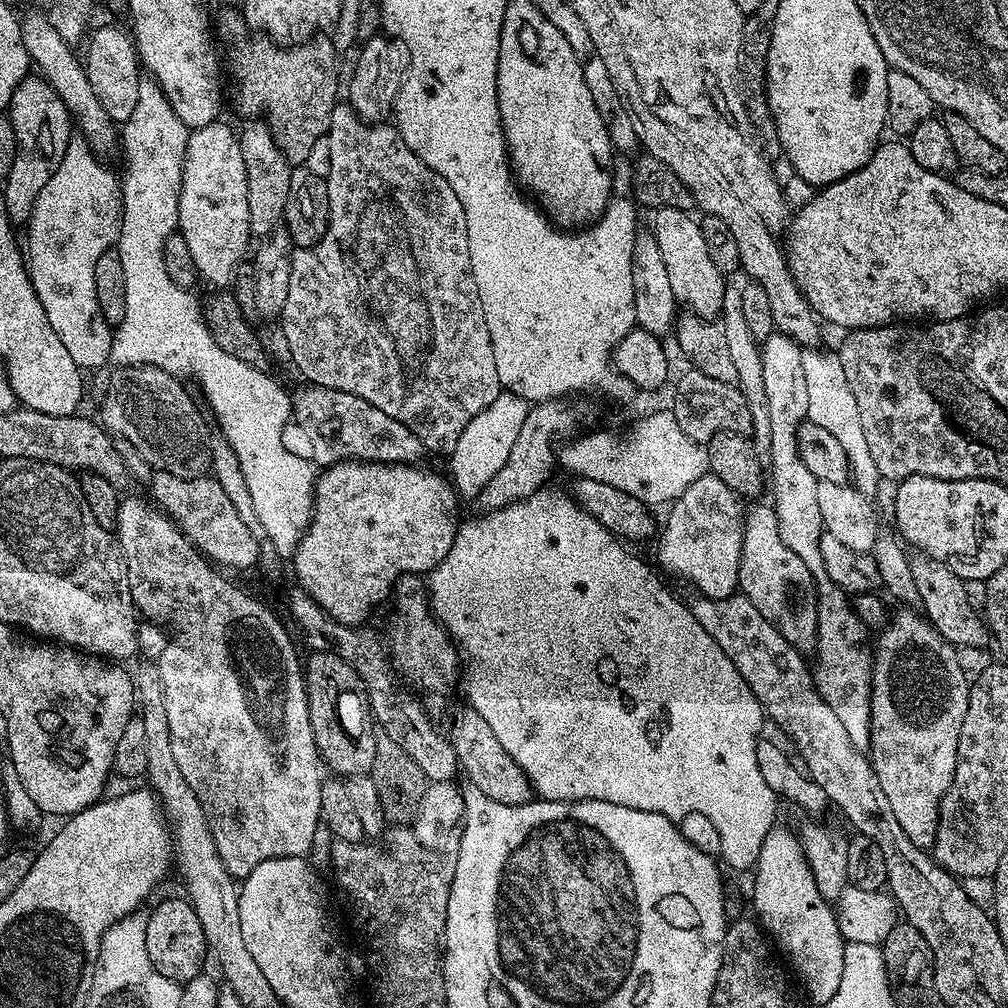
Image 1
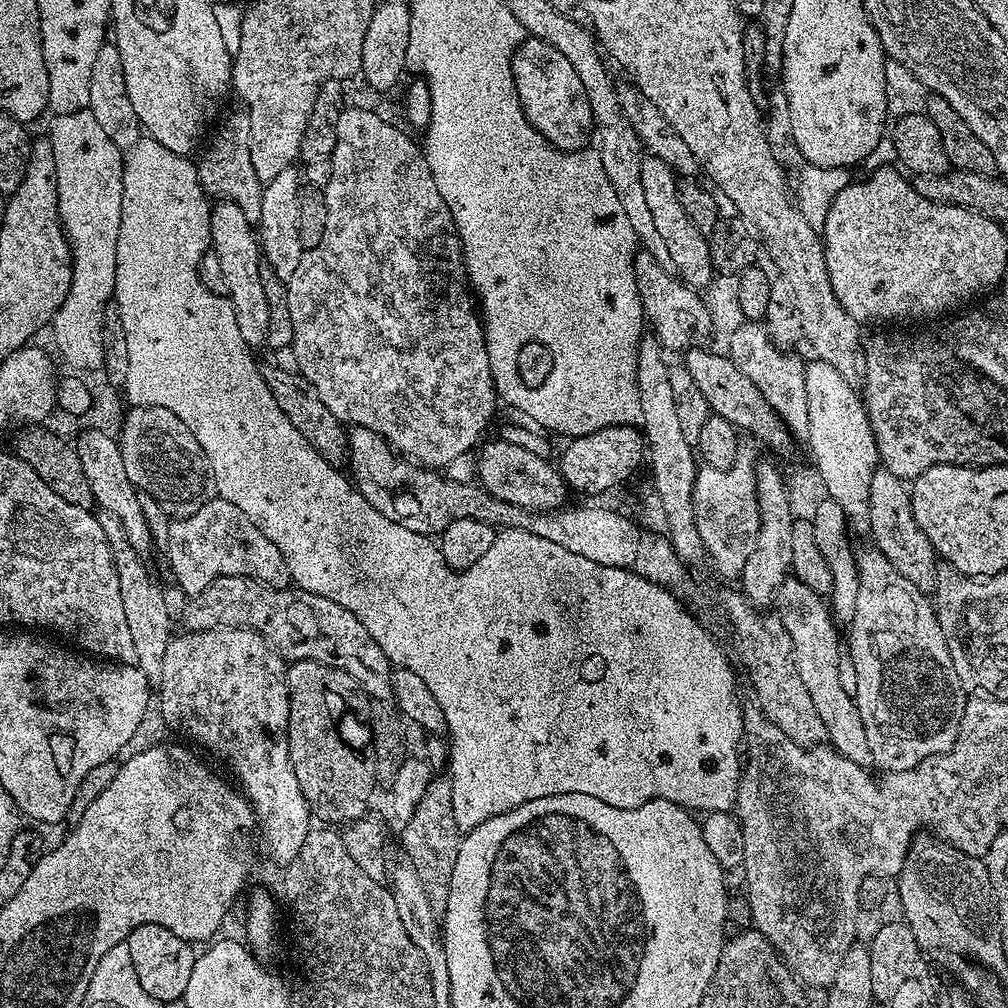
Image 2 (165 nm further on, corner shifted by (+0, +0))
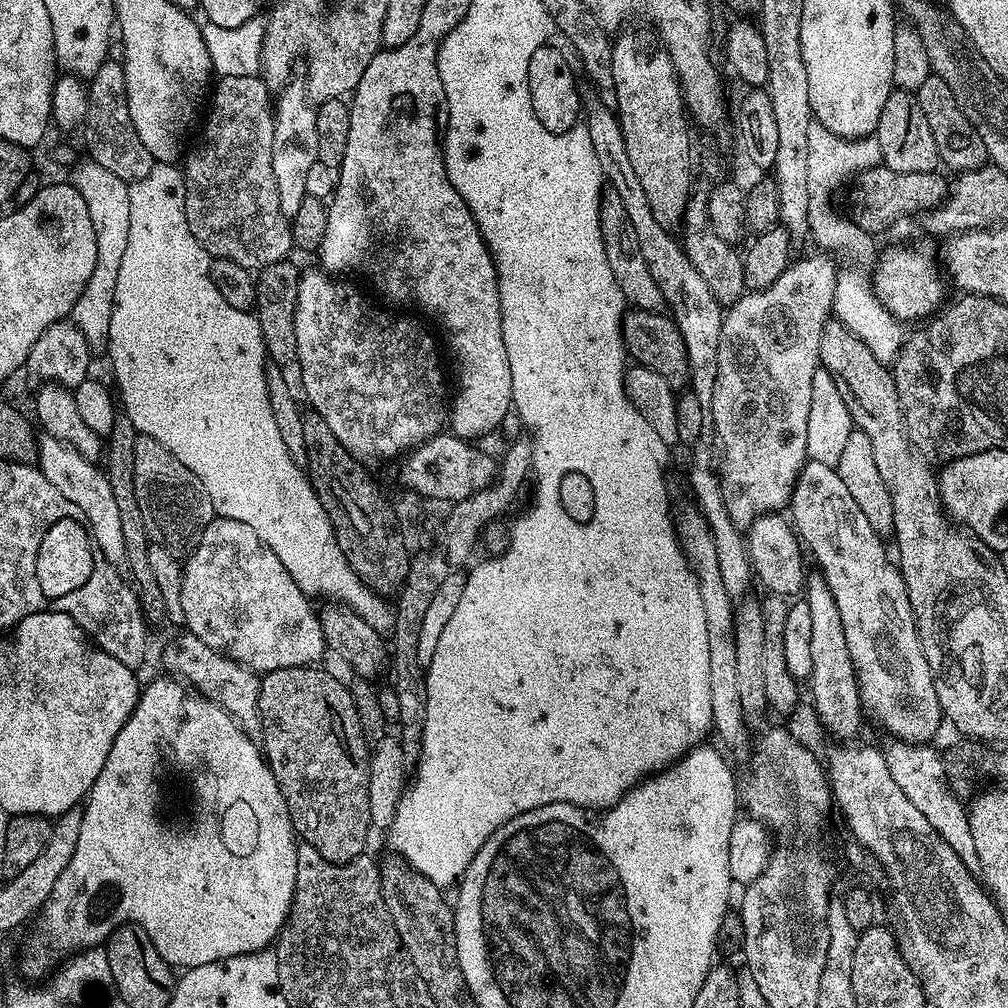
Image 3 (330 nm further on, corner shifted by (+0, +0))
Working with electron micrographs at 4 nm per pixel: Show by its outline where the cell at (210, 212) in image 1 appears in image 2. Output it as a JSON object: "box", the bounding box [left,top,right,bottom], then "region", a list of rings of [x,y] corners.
{"box":[211,200,270,350],"region":[[[228,200],[212,204],[212,231],[211,251],[218,254],[218,263],[222,265],[222,275],[226,278],[228,301],[232,304],[234,318],[238,322],[238,331],[242,333],[242,342],[253,350],[262,349],[268,343],[268,330],[270,328],[270,306],[268,305],[269,289],[264,288],[264,280],[260,277],[262,269],[262,253],[258,239],[257,229],[253,221],[238,210]]]}

